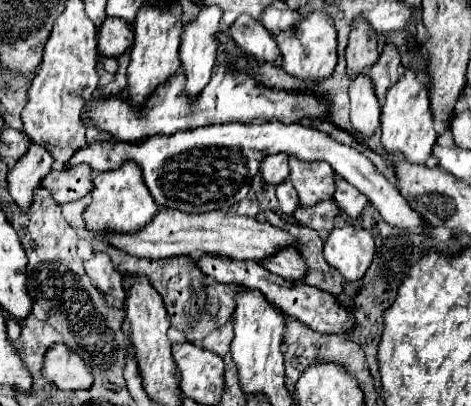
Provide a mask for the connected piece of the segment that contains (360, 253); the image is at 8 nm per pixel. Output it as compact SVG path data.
M346 225L330 231L324 243L324 259L346 281L362 279L374 257L374 239L368 231Z

